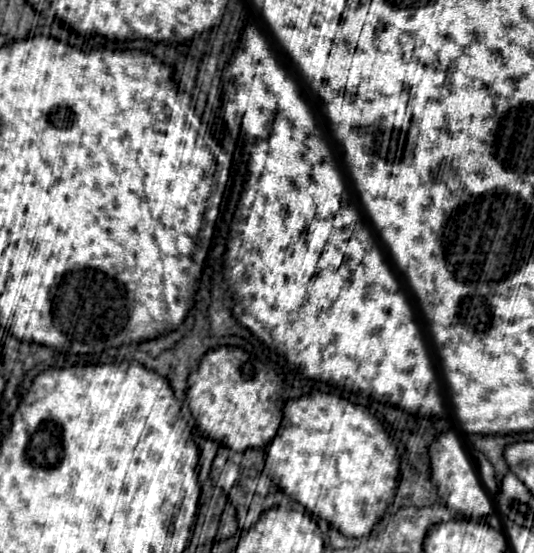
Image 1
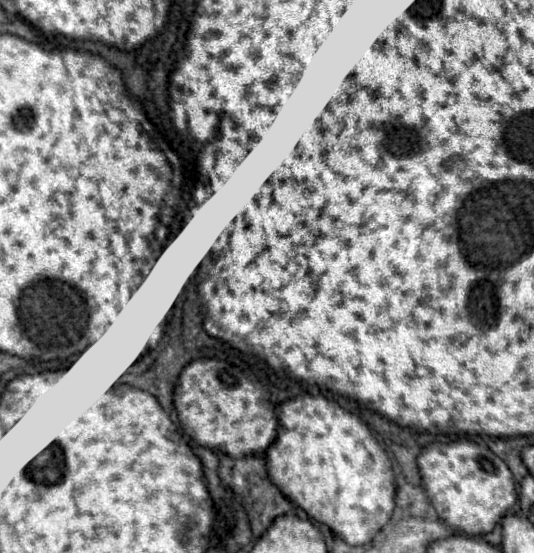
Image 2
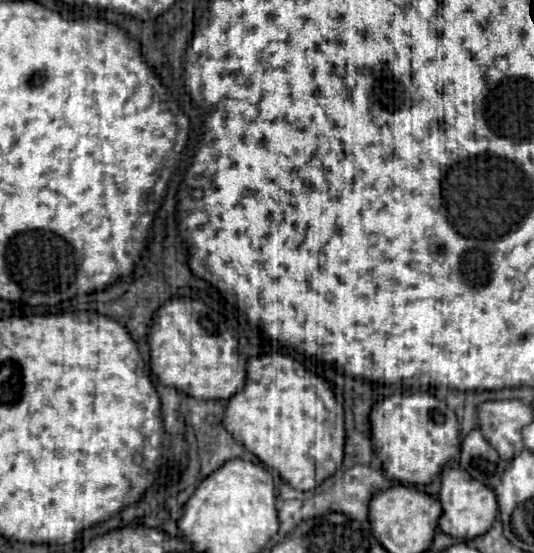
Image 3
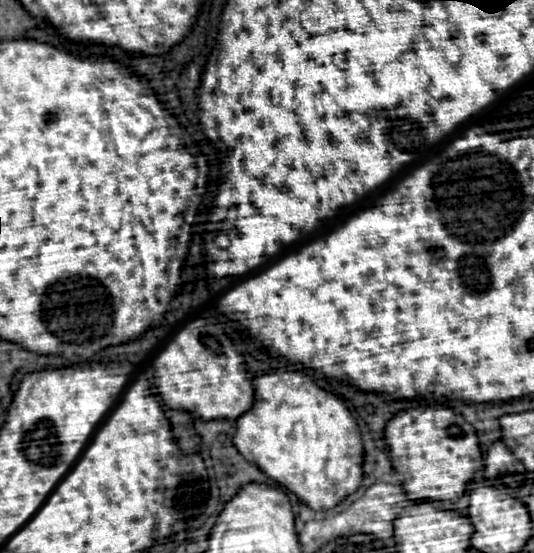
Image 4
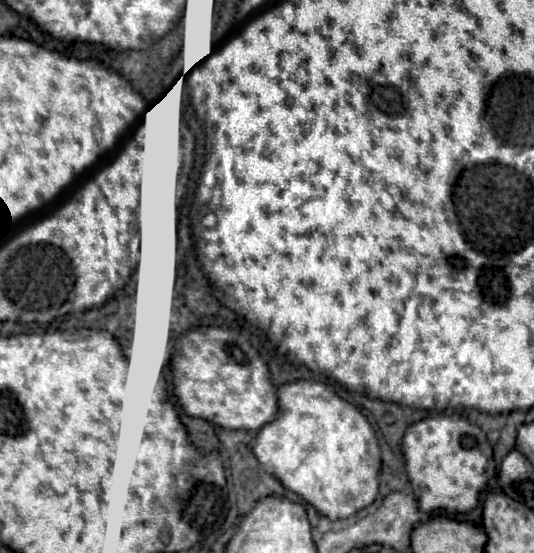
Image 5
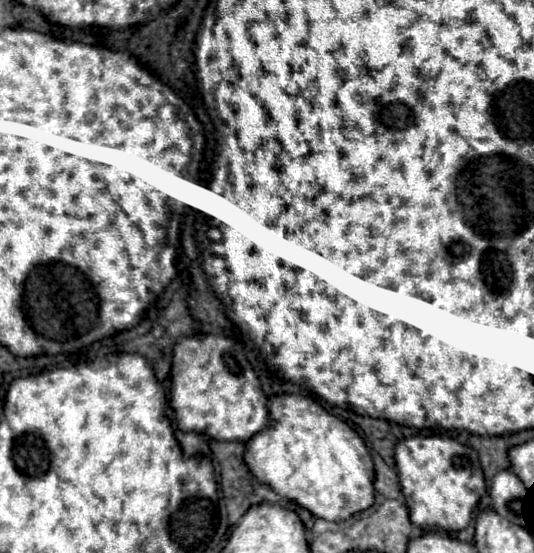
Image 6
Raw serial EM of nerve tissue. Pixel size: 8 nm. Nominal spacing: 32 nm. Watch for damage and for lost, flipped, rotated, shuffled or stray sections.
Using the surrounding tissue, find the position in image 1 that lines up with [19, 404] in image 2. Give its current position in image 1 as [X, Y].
[44, 400]

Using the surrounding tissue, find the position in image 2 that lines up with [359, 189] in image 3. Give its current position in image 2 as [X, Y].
[369, 232]

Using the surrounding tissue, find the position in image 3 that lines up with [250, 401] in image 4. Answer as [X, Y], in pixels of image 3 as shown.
[241, 383]

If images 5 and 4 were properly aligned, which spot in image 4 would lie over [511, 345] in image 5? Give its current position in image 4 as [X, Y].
[494, 337]

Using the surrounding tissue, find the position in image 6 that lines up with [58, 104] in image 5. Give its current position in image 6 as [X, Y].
[54, 85]

